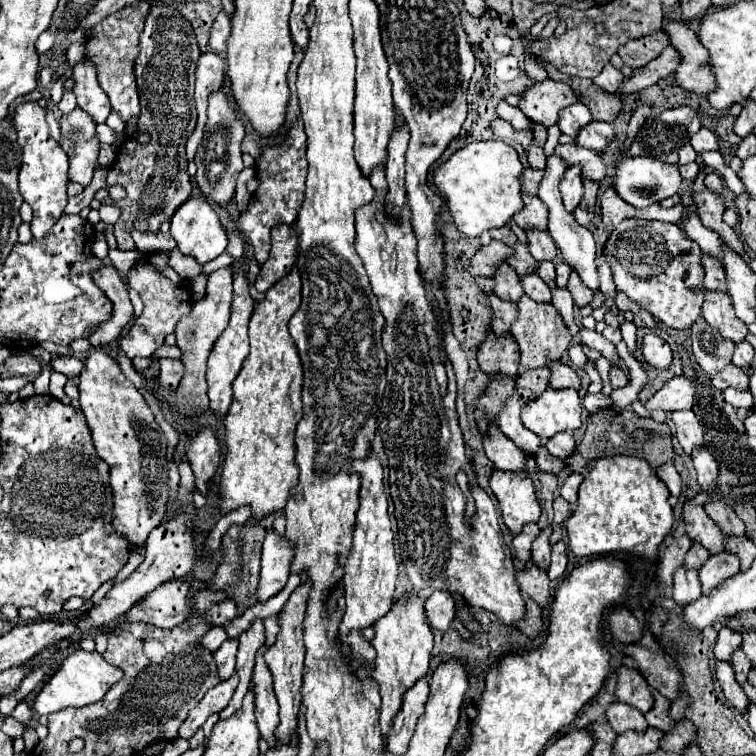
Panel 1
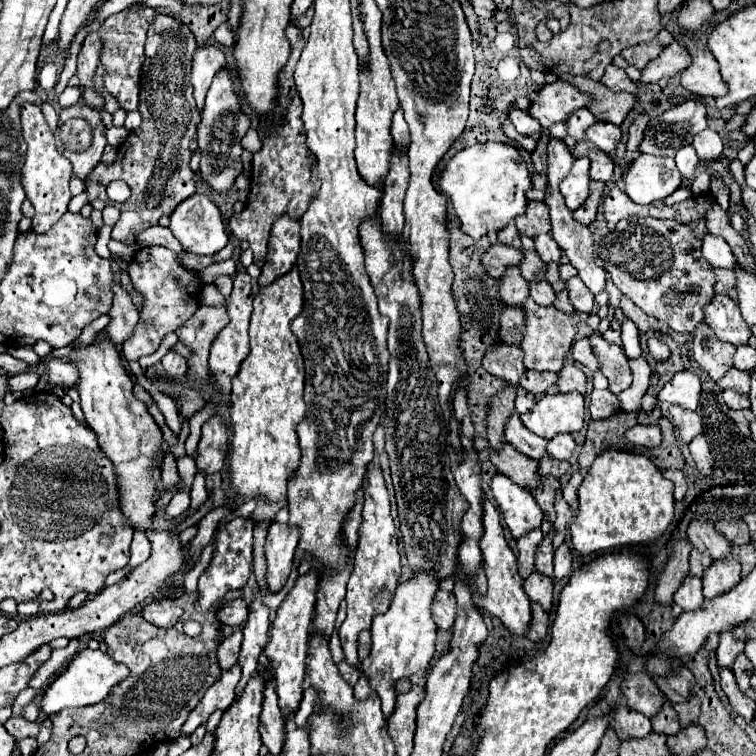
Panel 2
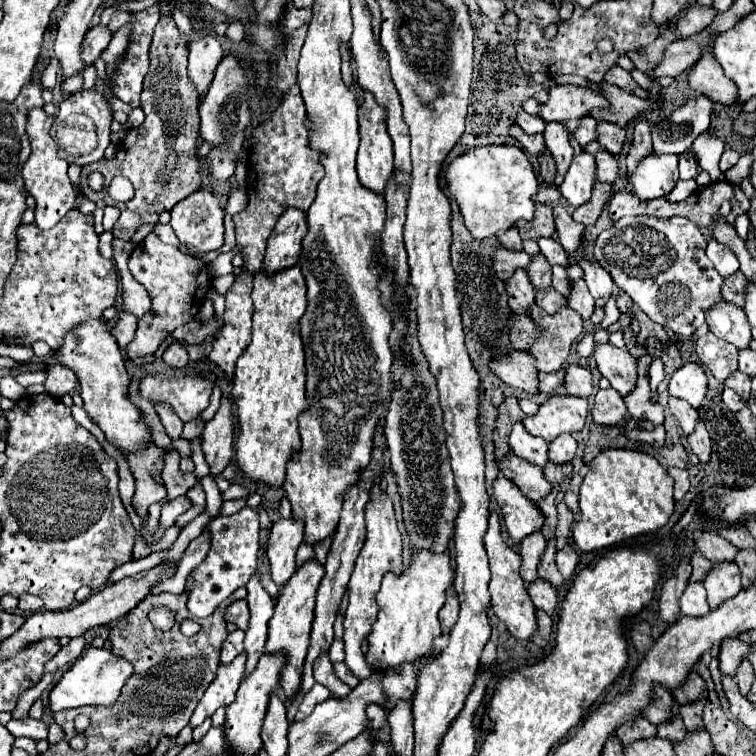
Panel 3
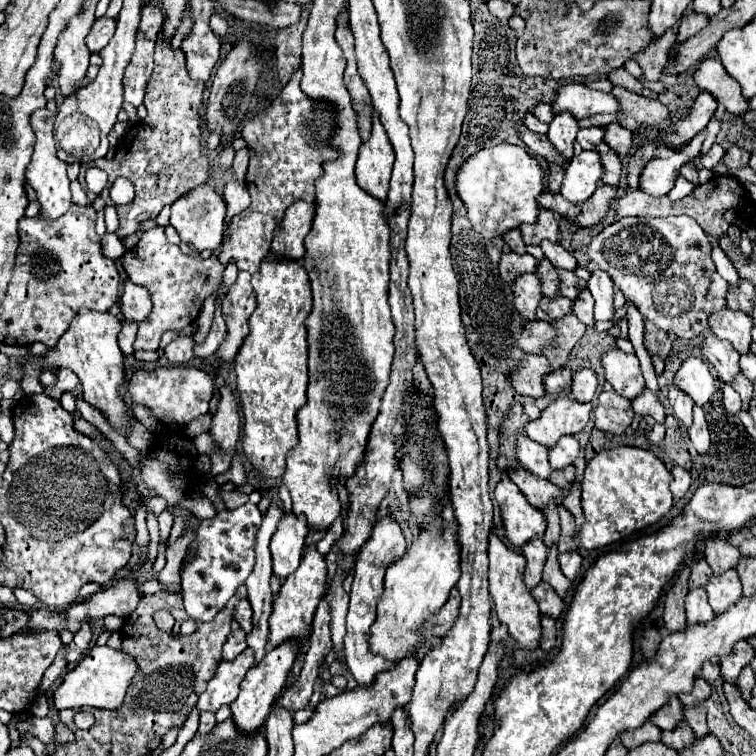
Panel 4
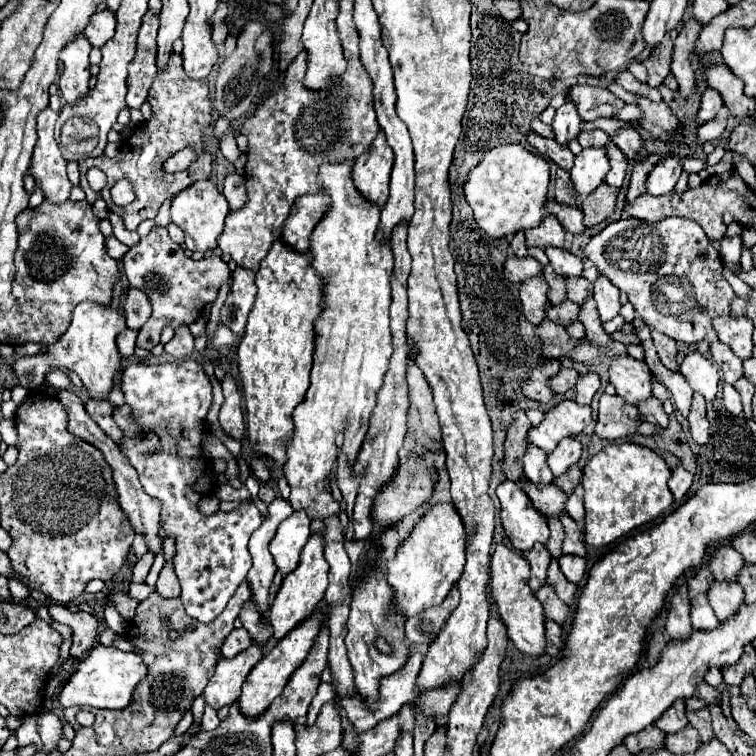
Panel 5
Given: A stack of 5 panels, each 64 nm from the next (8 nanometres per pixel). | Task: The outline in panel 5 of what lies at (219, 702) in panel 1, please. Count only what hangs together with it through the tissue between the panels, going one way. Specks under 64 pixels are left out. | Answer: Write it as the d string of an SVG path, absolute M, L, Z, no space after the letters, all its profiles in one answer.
M256 644L236 654L234 658L220 656L214 676L208 680L204 690L206 704L214 710L220 710L222 706L230 706L232 702L236 702L242 694L242 684L246 682L250 670L262 660L262 656L264 654L260 646L256 648Z

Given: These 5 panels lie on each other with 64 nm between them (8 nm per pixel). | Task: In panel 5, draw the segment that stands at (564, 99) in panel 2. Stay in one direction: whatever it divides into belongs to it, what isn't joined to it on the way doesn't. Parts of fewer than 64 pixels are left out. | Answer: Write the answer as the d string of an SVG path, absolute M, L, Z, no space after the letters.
M572 86L568 94L578 108L582 120L590 122L596 118L614 118L620 108L624 108L624 100L614 96L606 88L592 88L592 86Z

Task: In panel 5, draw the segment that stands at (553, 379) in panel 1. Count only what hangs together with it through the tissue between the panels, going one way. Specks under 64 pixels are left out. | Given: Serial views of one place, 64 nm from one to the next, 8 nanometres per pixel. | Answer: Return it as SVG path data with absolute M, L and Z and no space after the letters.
M594 372L582 374L582 380L578 380L578 384L576 384L576 402L578 404L590 404L598 388L600 388L598 374L594 374Z

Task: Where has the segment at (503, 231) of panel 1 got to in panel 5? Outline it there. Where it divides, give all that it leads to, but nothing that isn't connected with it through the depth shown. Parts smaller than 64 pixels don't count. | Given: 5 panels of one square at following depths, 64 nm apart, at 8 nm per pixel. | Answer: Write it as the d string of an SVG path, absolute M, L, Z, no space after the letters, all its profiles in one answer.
M516 232L514 236L508 238L510 240L510 248L514 252L514 256L524 258L526 256L526 244L524 244L524 232Z

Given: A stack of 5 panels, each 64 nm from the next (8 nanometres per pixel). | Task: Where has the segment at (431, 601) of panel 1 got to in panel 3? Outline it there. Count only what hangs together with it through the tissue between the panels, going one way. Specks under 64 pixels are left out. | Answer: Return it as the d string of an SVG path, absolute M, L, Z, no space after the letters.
M450 588L448 598L446 598L446 604L442 606L442 610L440 610L440 614L438 614L440 626L442 626L442 632L444 632L444 634L448 634L450 628L456 624L456 620L458 620L458 610L460 610L460 606L458 606L456 590Z

